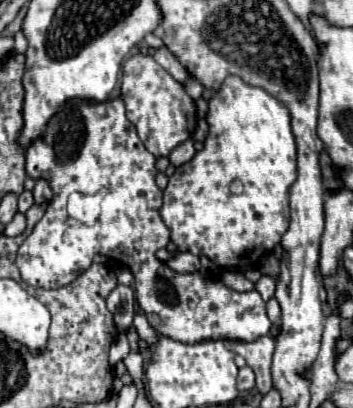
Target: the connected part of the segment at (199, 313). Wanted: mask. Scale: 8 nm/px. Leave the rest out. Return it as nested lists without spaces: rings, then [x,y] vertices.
[[[122,97],[94,103],[84,99],[68,99],[62,109],[50,117],[46,131],[40,139],[26,147],[26,175],[32,179],[48,181],[52,199],[48,201],[44,217],[36,223],[34,231],[18,249],[16,265],[22,281],[32,287],[60,289],[72,283],[84,273],[94,255],[116,257],[134,275],[134,291],[140,309],[158,335],[164,335],[178,343],[200,341],[254,341],[268,335],[272,323],[266,315],[266,303],[258,291],[238,293],[228,289],[220,279],[206,277],[202,273],[174,273],[166,263],[156,257],[158,249],[164,249],[170,241],[170,231],[160,217],[162,189],[156,185],[156,157],[146,151],[136,135],[136,127],[128,121]]]

